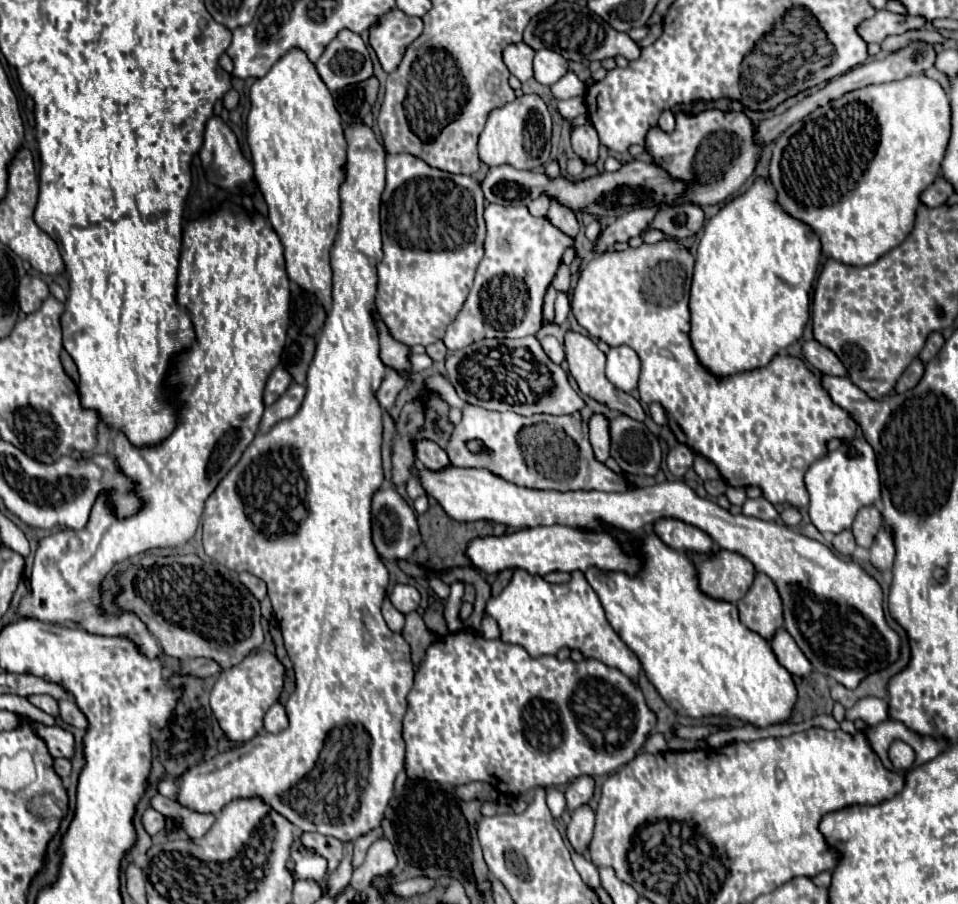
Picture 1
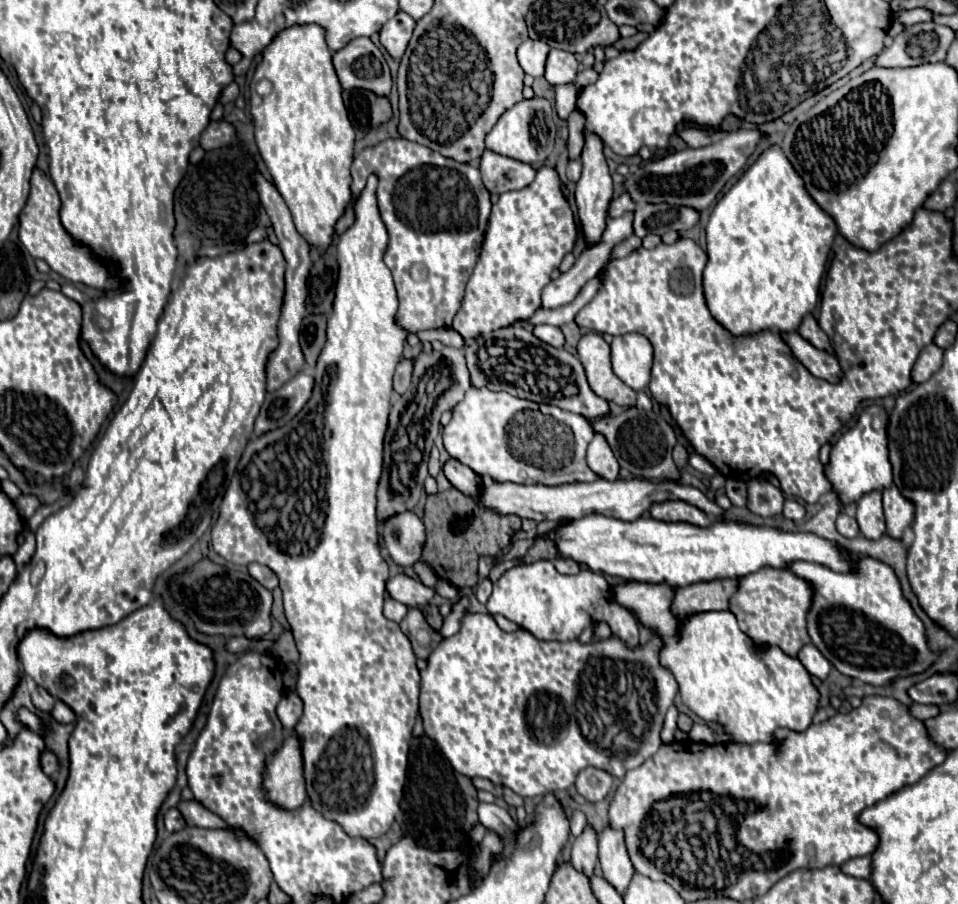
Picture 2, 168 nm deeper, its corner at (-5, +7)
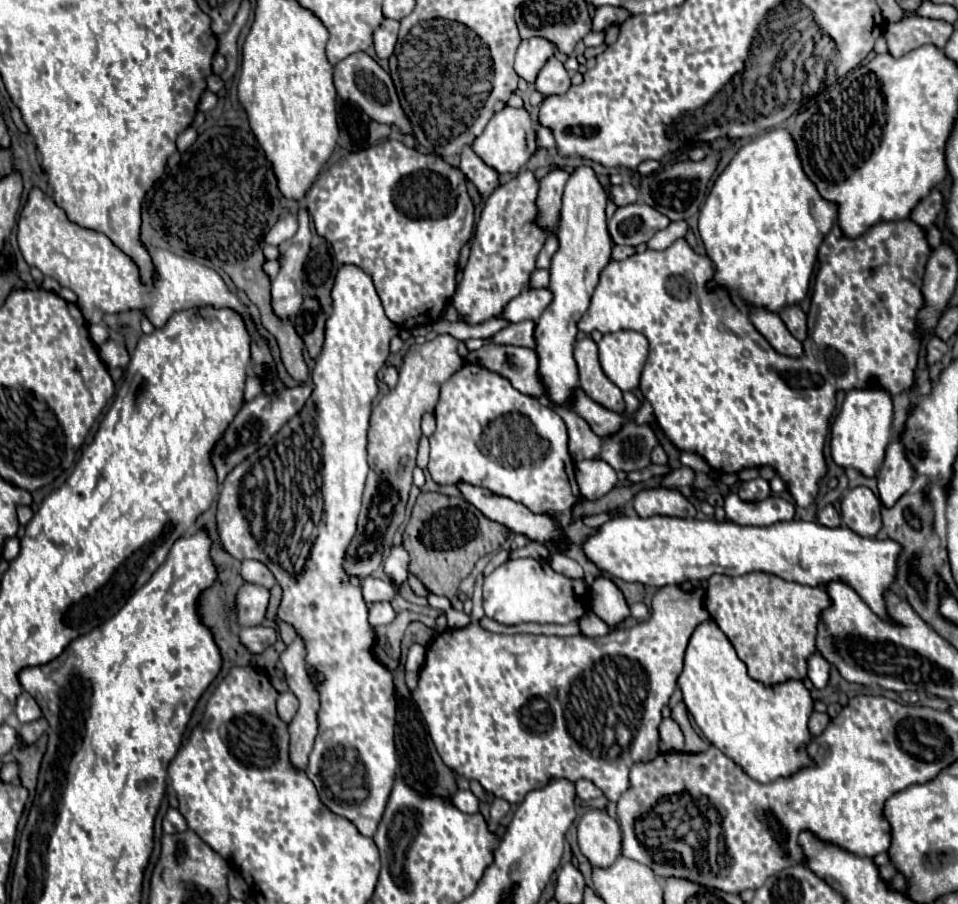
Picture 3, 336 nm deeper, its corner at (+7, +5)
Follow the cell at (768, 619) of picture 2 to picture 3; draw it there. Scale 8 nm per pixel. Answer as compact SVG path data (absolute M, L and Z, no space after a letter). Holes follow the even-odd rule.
M768 572L744 576L714 574L708 578L704 606L718 628L732 642L750 678L764 686L806 678L806 660L816 652L820 614L832 604L826 590L784 582Z

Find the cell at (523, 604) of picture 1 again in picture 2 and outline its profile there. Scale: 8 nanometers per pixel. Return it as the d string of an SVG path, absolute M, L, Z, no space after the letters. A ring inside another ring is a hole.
M550 560L514 566L494 584L486 608L490 614L502 614L504 618L516 622L522 630L532 632L538 640L568 642L578 638L584 628L596 622L606 622L614 638L624 642L628 648L638 646L638 622L626 608L616 604L604 576L586 568L582 568L576 576L564 576L556 572Z

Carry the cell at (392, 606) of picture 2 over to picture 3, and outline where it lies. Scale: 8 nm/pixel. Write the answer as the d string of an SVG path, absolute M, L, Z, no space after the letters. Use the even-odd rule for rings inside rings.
M376 602L370 606L370 626L390 624L394 620L396 612L392 610L390 602Z

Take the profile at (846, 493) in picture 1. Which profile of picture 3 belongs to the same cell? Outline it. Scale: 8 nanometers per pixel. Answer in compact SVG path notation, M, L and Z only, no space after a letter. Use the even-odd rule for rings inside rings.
M878 384L868 388L852 388L846 392L846 398L836 422L832 424L832 458L842 468L856 468L866 476L876 476L886 446L890 442L892 426L892 396Z

